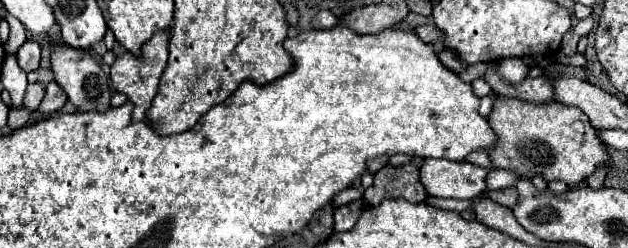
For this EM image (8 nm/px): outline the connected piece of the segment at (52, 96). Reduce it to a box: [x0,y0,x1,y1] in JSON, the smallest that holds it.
[40,81,66,113]

